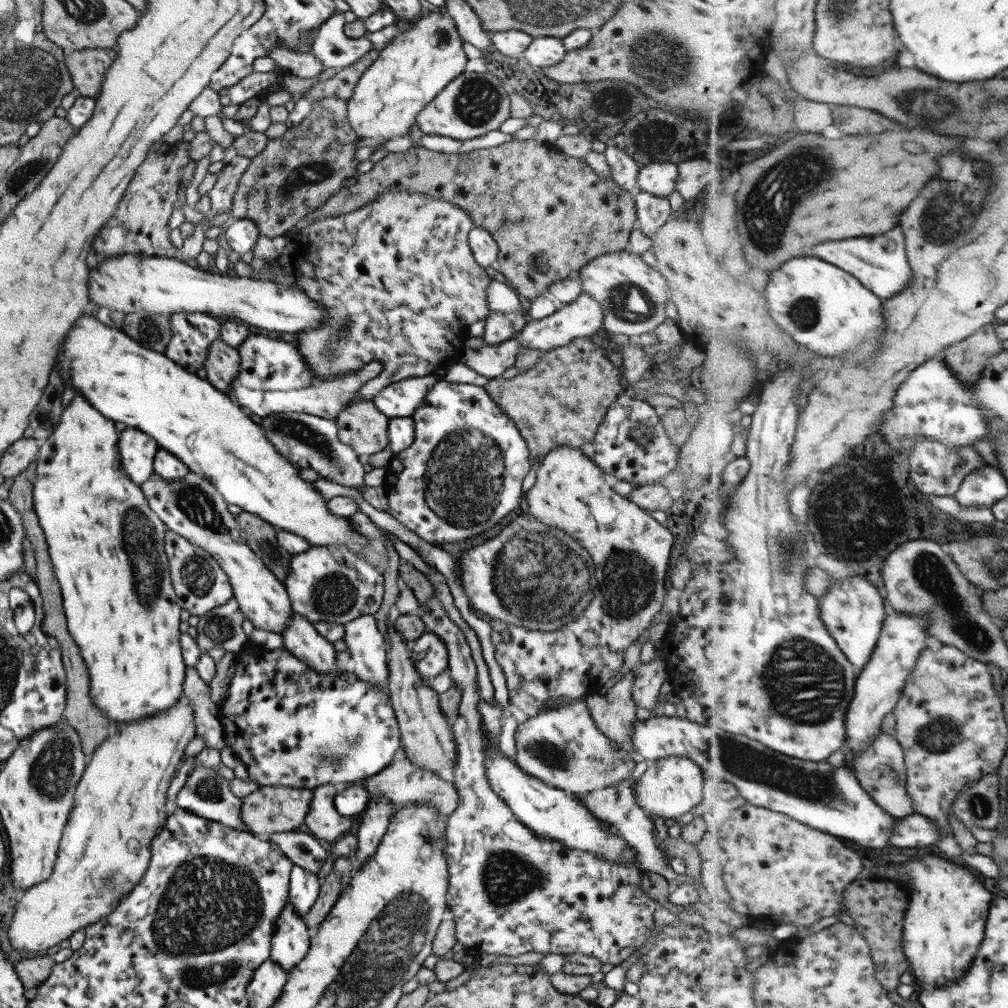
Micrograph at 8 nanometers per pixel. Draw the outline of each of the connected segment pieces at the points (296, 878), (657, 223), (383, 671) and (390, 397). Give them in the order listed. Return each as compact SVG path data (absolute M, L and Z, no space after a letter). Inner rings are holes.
M294 865L292 867L289 878L289 901L294 905L295 911L303 917L305 922L305 914L310 910L310 907L314 904L314 901L318 898L320 892L320 880L316 873L311 870L306 870L301 866Z
M637 190L633 196L637 227L646 235L652 238L653 234L675 214L670 209L667 198L654 196L648 192Z
M364 615L343 624L343 641L350 652L349 669L358 675L360 680L372 683L375 687L389 694L388 645L384 642L382 632L376 627L375 615Z
M442 376L410 377L383 388L373 398L376 408L389 418L411 417L426 398L426 393Z

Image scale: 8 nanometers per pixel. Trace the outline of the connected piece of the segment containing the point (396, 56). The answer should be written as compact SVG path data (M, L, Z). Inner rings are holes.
M445 11L410 22L409 30L397 34L382 48L378 59L357 80L352 96L347 100L346 119L355 136L389 140L410 134L420 110L465 71L468 58L463 44L453 19Z

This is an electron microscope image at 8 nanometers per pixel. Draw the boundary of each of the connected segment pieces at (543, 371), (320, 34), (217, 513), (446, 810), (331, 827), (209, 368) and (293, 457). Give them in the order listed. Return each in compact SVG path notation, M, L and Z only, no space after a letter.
M578 337L568 344L541 351L539 361L528 370L521 371L510 379L491 379L484 387L490 398L516 424L530 451L530 460L542 460L545 454L559 446L580 448L586 442L593 442L609 406L620 395L620 370L607 359L603 352L605 341L601 337Z
M336 11L315 32L316 40L310 48L310 54L322 61L324 69L341 70L375 49L365 36L360 38L346 36L343 31L346 24L344 14Z
M188 472L186 478L178 482L166 482L154 475L141 485L141 490L148 507L158 515L168 531L180 535L218 561L229 578L234 598L245 618L251 620L255 628L281 634L294 613L285 584L266 568L265 562L254 554L245 538L242 538L235 516L228 511L229 504L218 490L194 472Z
M404 755L396 756L382 772L372 776L370 783L363 784L373 796L391 798L397 807L406 803L428 801L437 806L437 809L446 816L456 810L460 800L459 790L453 782L446 781L429 770L414 766Z
M326 784L313 789L313 800L306 813L302 829L326 845L335 842L350 827L350 819L340 816L335 807L335 796L343 786Z
M218 339L213 342L205 360L206 380L216 390L232 397L231 384L240 372L239 350Z
M279 412L262 417L259 423L260 430L266 435L268 442L274 445L278 454L286 461L300 467L300 470L310 468L320 475L320 478L336 484L348 486L362 491L365 471L359 462L359 454L338 436L338 427L335 419L320 418L302 412Z

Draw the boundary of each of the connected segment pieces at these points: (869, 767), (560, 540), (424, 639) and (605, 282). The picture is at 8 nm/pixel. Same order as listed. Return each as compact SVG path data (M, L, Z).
M882 733L873 740L864 754L854 759L855 770L866 791L895 817L904 818L917 813L914 797L910 794L906 752L896 734Z
M520 516L496 538L464 551L464 555L456 560L471 609L480 610L486 616L507 624L530 630L553 631L578 618L589 605L585 601L592 597L590 577L593 576L595 565L590 564L590 558L590 553L568 533L560 529L550 530L548 526L540 524L538 518Z
M433 632L424 633L410 644L411 659L418 674L431 683L449 663L449 654L444 641Z
M628 249L603 254L583 266L579 270L579 277L583 291L593 296L604 309L603 332L637 339L641 334L653 332L667 319L664 313L664 306L669 299L667 280L656 267L644 262L641 255Z

